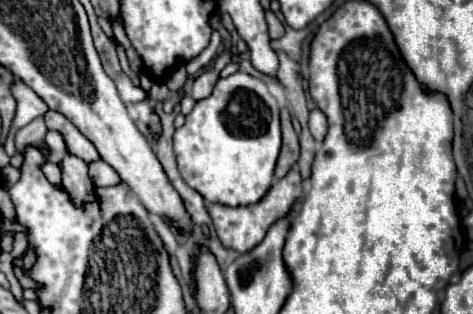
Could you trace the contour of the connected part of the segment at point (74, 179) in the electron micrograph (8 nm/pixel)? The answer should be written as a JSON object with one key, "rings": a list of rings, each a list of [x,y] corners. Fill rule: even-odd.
{"rings":[[[66,153],[66,157],[62,159],[62,165],[64,165],[62,187],[68,193],[70,201],[76,207],[82,207],[82,205],[94,201],[96,199],[96,193],[94,193],[96,189],[88,179],[88,165],[82,159],[78,159],[70,153]]]}

